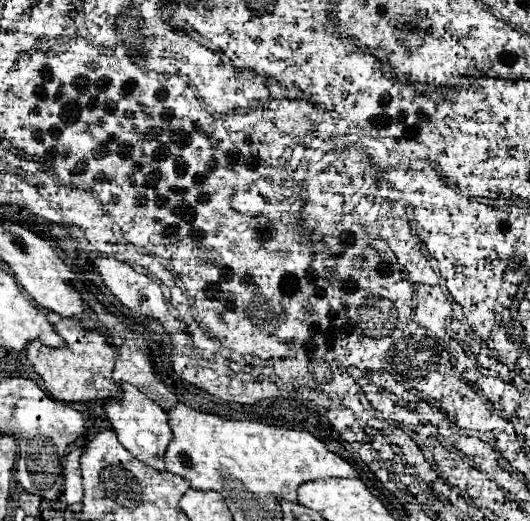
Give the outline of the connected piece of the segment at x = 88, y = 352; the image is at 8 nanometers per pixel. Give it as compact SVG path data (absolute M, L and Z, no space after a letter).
M69 319L63 323L53 323L53 327L59 331L63 347L51 349L39 341L31 341L25 347L27 359L45 383L45 391L57 401L107 401L119 395L121 389L111 379L111 371L115 367L115 349L97 331L83 329L79 323L75 329Z

